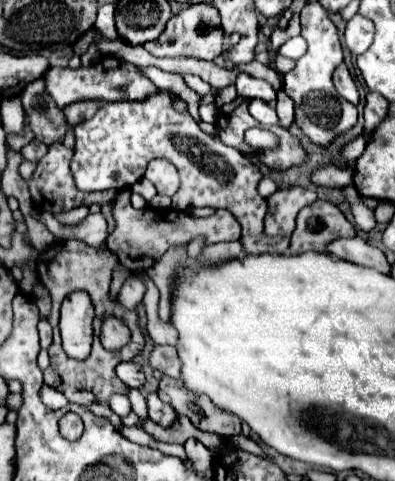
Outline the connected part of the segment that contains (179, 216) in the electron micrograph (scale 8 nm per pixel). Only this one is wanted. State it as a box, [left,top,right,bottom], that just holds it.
[106,189,240,273]

